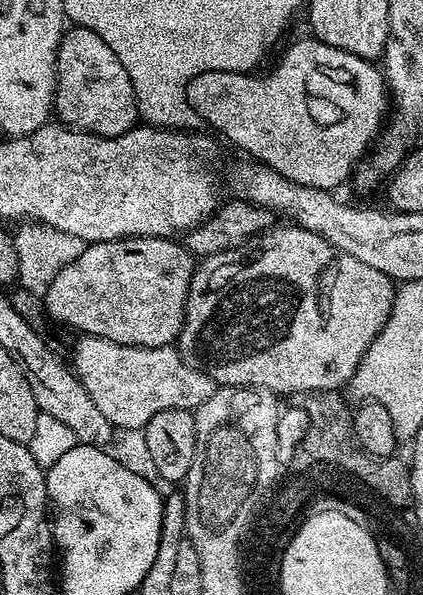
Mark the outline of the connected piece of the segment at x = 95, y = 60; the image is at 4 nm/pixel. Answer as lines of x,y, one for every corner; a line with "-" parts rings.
71,25
68,33
58,46
58,84
54,88
53,113
58,114
65,125
98,134
101,138
115,138
124,132
133,130
139,121
138,101
124,72
124,64
92,32
83,26

